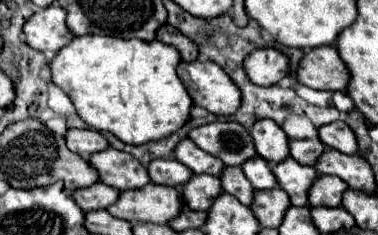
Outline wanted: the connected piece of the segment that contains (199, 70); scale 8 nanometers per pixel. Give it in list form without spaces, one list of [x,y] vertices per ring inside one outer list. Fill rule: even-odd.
[[[181,62],[177,74],[185,84],[193,104],[217,116],[229,116],[241,104],[241,92],[229,74],[215,62]]]

